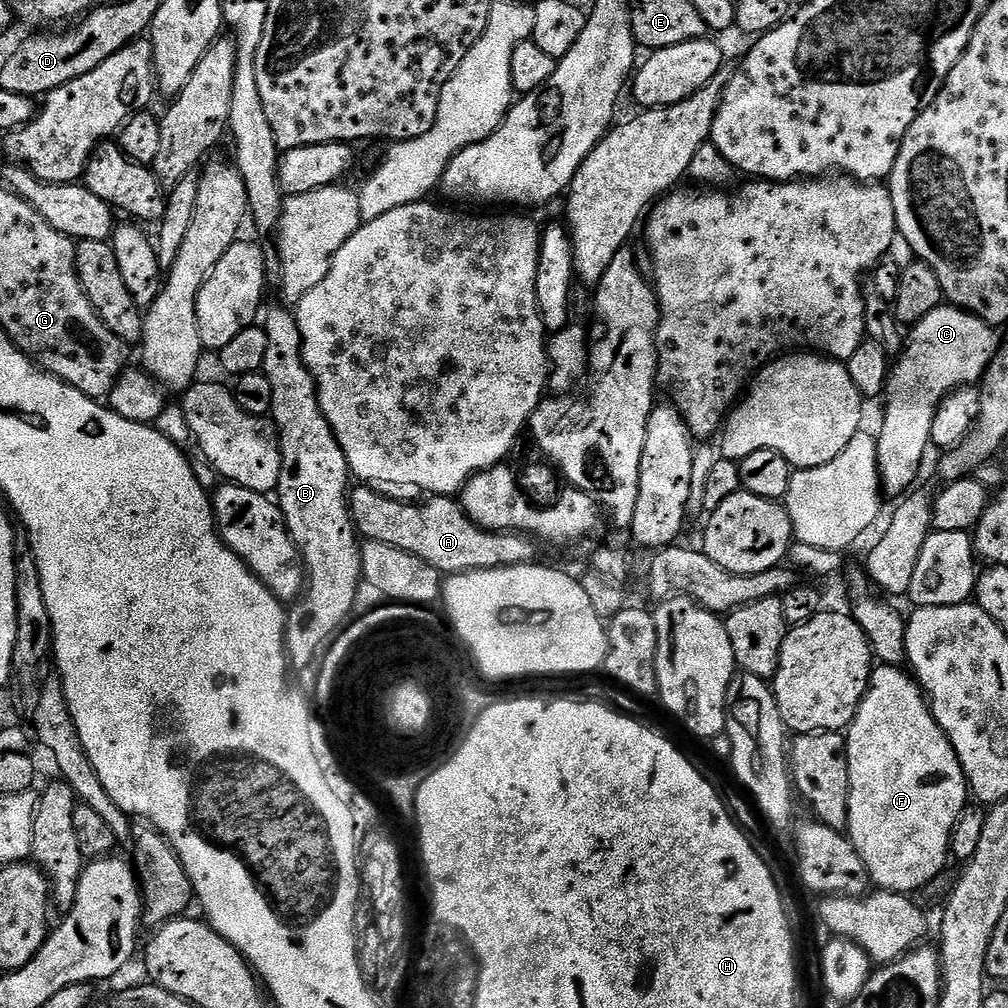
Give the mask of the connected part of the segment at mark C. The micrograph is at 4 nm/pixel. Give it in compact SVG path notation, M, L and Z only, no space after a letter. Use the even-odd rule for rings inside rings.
M955 306L930 310L926 318L911 325L906 343L890 368L883 401L884 421L876 436L880 483L887 495L889 492L899 497L913 487L911 484L920 472L924 451L930 448L932 419L938 406L955 388L979 385L989 362L996 356L996 332L993 325Z

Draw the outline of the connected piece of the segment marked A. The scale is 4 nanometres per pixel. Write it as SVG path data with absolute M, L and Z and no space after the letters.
M353 487L348 494L348 513L357 533L365 541L384 543L416 555L441 574L509 568L531 564L537 559L537 545L532 537L523 532L491 532L479 528L453 497L434 496L425 499L425 504L403 504L400 500L379 496L375 487L356 487L360 488Z

